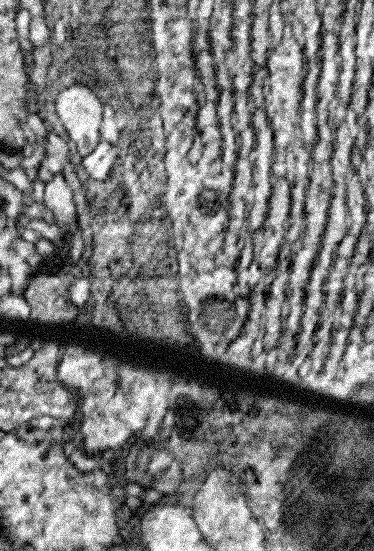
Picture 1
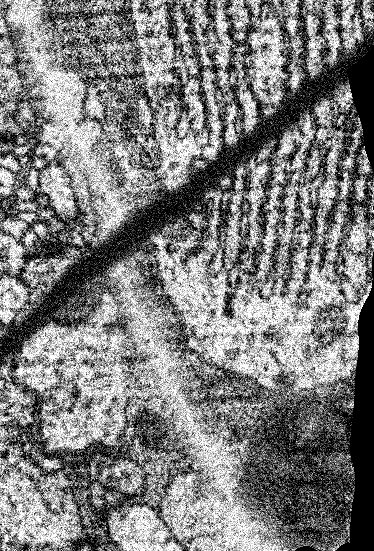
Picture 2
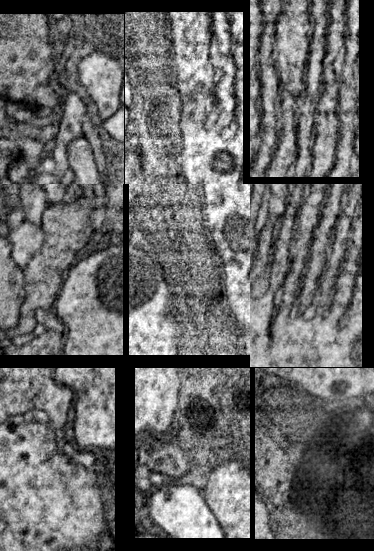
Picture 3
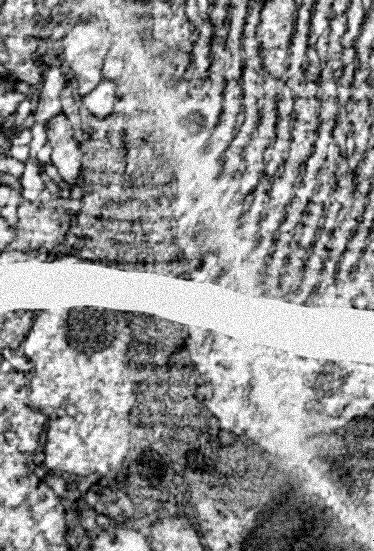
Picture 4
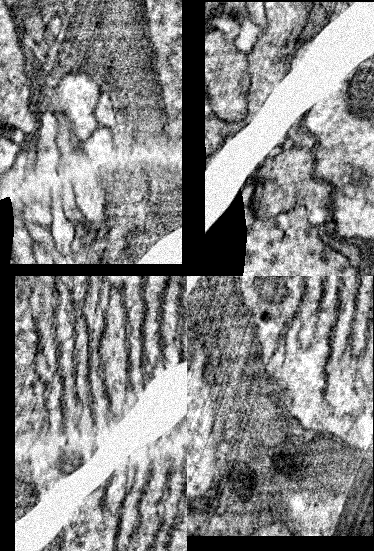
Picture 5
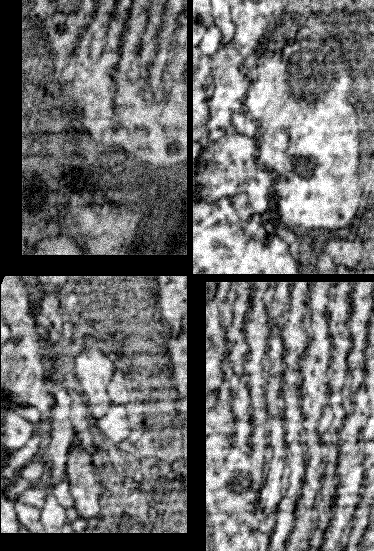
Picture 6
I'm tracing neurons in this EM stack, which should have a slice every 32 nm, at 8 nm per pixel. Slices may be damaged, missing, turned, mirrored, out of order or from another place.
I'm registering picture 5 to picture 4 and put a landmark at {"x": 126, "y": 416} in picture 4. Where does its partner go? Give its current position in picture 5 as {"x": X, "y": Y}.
{"x": 210, "y": 432}

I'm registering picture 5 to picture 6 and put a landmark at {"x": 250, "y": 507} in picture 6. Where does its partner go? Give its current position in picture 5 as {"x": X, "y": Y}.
{"x": 98, "y": 505}

